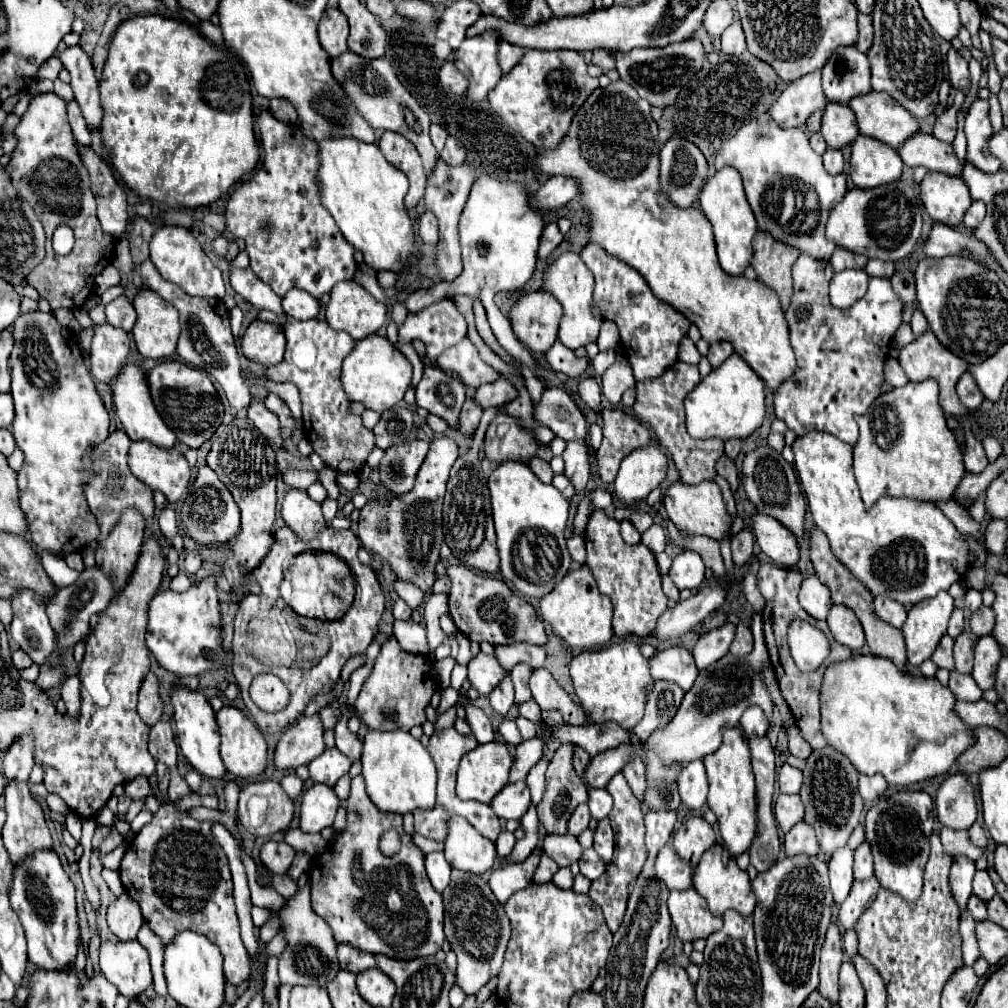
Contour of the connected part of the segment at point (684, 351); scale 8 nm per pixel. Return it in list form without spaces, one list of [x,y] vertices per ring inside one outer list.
[[[684,337],[682,339],[682,343],[680,343],[680,359],[684,361],[684,363],[698,363],[700,361],[700,353],[698,353],[698,349],[696,349],[696,345],[694,345],[694,341],[690,339],[690,337]]]

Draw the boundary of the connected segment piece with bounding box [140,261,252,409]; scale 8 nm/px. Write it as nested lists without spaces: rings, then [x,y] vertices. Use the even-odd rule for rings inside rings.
[[[144,261],[140,265],[140,275],[142,275],[146,287],[156,291],[164,301],[172,303],[180,313],[180,337],[178,337],[178,345],[176,345],[178,357],[184,363],[194,365],[196,369],[204,371],[214,381],[218,381],[228,397],[228,403],[234,409],[244,409],[250,403],[252,393],[250,393],[248,383],[242,377],[238,351],[234,345],[234,335],[230,331],[228,311],[226,311],[226,317],[222,315],[222,309],[224,309],[222,301],[214,299],[214,297],[192,297],[192,295],[184,293],[182,289],[178,289],[178,285],[162,279],[160,273],[156,271],[156,267],[152,265],[152,261]]]

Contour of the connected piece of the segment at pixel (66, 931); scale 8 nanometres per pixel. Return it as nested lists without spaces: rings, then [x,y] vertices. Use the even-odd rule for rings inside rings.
[[[40,849],[38,853],[30,853],[26,861],[14,867],[12,881],[10,881],[10,905],[24,927],[30,963],[42,969],[68,969],[70,965],[74,965],[76,949],[78,949],[78,915],[76,915],[76,901],[74,901],[74,885],[70,877],[64,873],[54,849]]]

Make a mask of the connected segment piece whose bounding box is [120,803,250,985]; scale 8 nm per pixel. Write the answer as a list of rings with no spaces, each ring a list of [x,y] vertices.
[[[172,803],[162,805],[154,813],[154,819],[128,845],[120,877],[126,893],[140,905],[144,919],[162,937],[164,945],[182,929],[208,937],[224,955],[226,981],[240,985],[250,977],[250,957],[240,937],[228,859],[212,837],[210,825],[210,821],[196,821],[174,813]]]

